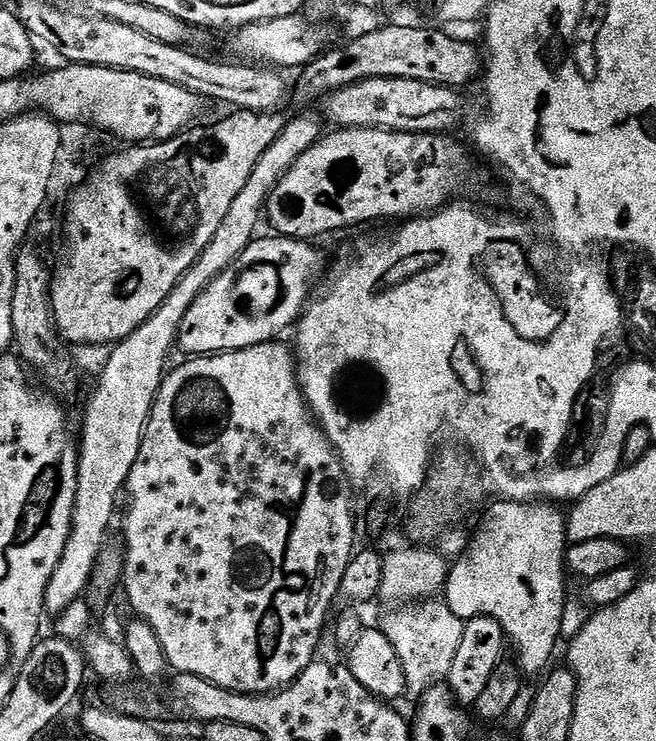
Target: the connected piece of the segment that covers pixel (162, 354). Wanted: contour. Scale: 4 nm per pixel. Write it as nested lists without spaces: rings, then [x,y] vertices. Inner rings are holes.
[[[296,116],[285,123],[282,134],[278,134],[278,138],[270,142],[266,154],[258,158],[258,166],[254,166],[250,182],[246,182],[242,194],[234,198],[222,226],[218,226],[218,234],[210,238],[210,246],[206,246],[190,270],[182,274],[178,286],[166,294],[166,302],[154,310],[149,320],[142,322],[134,334],[130,334],[109,351],[112,353],[100,372],[100,381],[84,408],[84,429],[78,432],[78,490],[74,498],[74,518],[70,526],[70,538],[66,538],[66,550],[62,550],[62,558],[58,558],[58,566],[54,566],[54,574],[46,586],[44,611],[49,617],[60,616],[62,610],[70,606],[70,602],[81,599],[88,592],[96,559],[105,547],[104,538],[112,524],[112,515],[116,512],[116,495],[125,491],[130,470],[134,470],[134,461],[138,459],[138,450],[142,446],[144,427],[148,424],[160,383],[169,367],[168,355],[172,348],[174,352],[177,347],[186,310],[190,310],[194,298],[198,298],[202,290],[206,290],[206,286],[210,286],[210,282],[214,282],[218,274],[227,270],[238,258],[238,254],[242,254],[242,250],[246,250],[246,246],[252,243],[257,235],[256,227],[262,224],[262,211],[272,187],[284,177],[288,167],[320,139],[321,121],[317,120],[312,116]]]

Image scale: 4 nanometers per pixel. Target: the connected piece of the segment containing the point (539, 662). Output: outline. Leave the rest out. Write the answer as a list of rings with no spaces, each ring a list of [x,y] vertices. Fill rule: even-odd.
[[[522,500],[495,501],[484,512],[468,552],[449,567],[442,600],[462,621],[475,616],[492,616],[504,631],[507,643],[516,651],[514,663],[521,673],[539,677],[553,663],[556,643],[564,628],[564,576],[566,577],[566,516],[559,507],[548,502]]]

